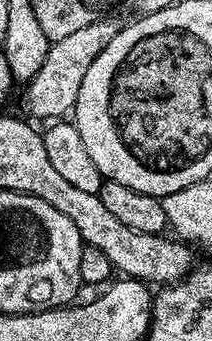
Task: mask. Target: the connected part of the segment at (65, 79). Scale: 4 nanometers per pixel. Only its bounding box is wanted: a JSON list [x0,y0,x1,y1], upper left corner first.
[23,16,118,120]

